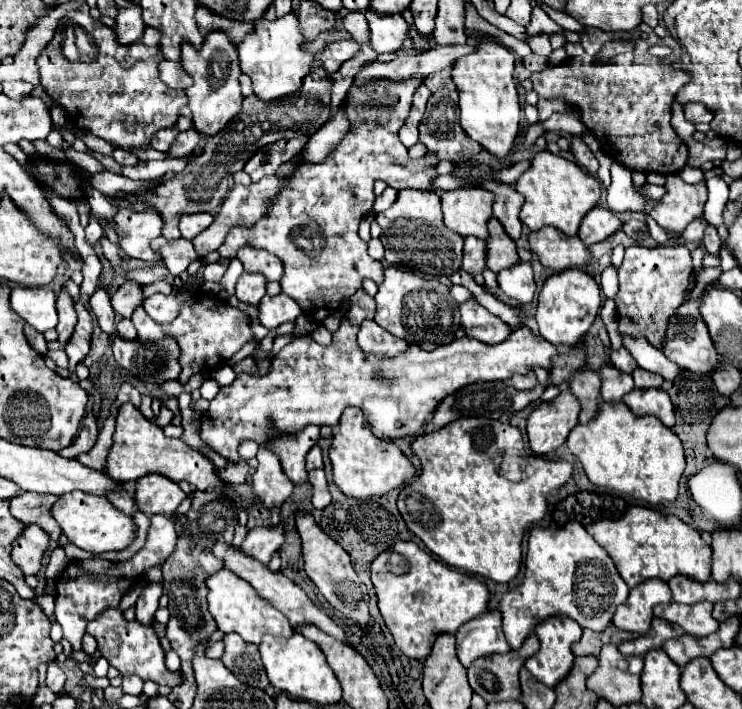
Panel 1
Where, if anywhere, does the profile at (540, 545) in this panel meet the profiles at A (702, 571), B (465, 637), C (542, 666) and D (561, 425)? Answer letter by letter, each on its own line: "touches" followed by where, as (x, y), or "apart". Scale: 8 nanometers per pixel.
A: touches (611, 558)
B: touches (502, 629)
C: touches (559, 615)
D: apart

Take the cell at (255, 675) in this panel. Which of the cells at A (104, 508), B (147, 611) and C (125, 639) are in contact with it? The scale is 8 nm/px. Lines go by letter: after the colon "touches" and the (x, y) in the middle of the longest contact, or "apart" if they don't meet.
A: apart
B: apart
C: apart

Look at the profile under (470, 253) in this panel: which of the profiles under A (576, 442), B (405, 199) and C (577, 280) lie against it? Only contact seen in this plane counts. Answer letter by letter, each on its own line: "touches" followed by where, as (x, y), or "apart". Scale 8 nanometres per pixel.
A: apart
B: touches (462, 251)
C: apart

